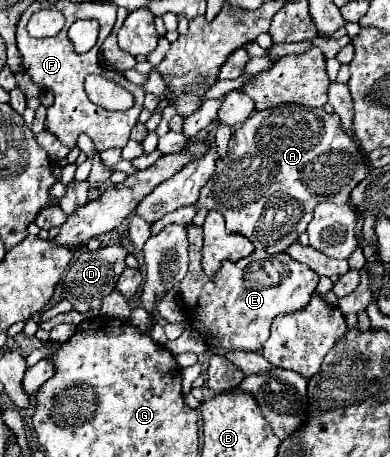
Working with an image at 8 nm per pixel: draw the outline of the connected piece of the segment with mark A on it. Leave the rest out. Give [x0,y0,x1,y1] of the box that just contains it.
[195,103,369,255]

